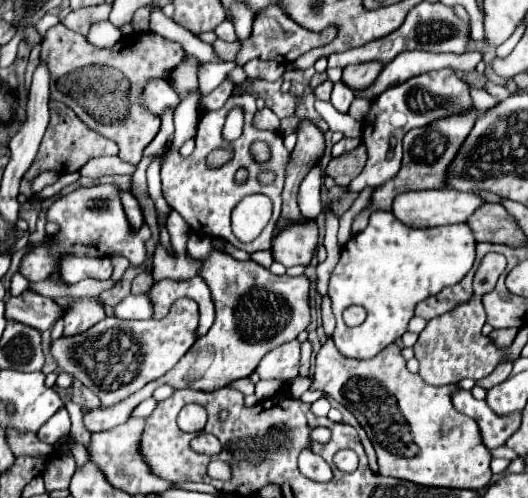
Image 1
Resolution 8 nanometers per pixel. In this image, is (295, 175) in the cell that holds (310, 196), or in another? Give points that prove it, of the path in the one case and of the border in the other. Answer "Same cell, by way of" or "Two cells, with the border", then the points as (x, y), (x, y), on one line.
Two cells, with the border (303, 219), (296, 200), (298, 188), (302, 180), (308, 175), (308, 172), (314, 166), (319, 165)

